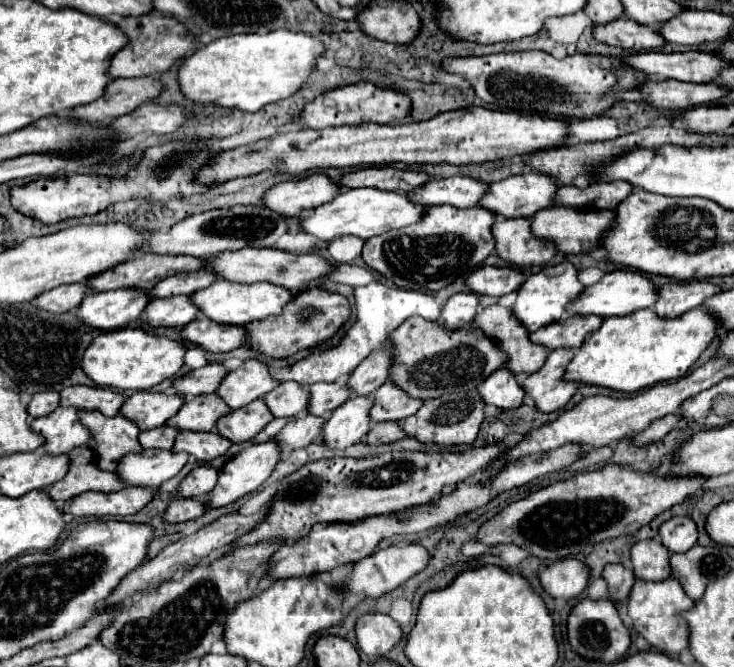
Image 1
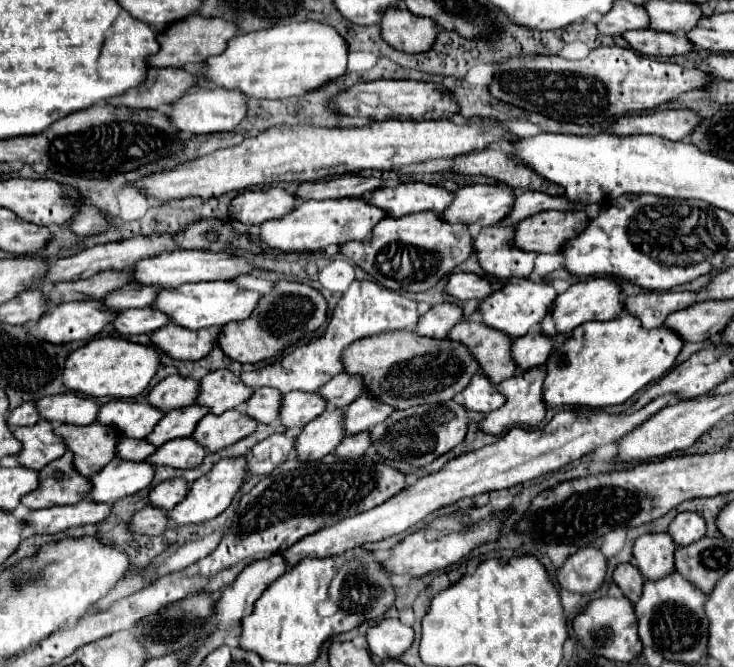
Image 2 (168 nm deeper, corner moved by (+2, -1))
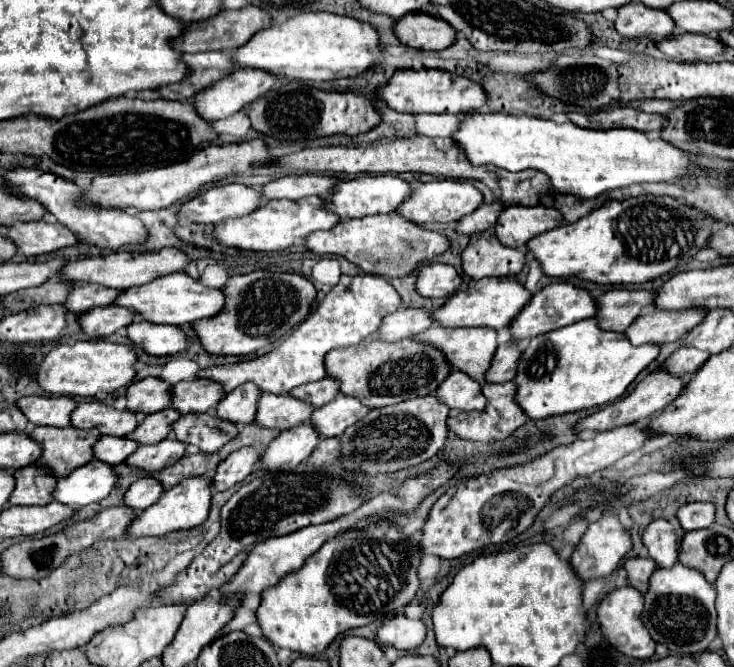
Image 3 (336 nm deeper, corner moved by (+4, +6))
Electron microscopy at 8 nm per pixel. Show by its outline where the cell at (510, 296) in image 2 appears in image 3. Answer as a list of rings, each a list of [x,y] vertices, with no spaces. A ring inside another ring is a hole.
[[[484,277],[470,283],[466,291],[460,291],[454,297],[450,297],[434,313],[434,319],[444,327],[492,327],[500,331],[512,325],[512,321],[530,303],[530,299],[532,299],[532,291],[528,291],[524,283],[518,281],[516,277],[504,277],[504,279]]]

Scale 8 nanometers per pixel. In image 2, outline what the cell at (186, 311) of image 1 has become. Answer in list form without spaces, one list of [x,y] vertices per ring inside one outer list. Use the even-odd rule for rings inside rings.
[[[140,308],[140,310],[122,310],[114,318],[112,326],[120,336],[130,334],[150,334],[162,326],[166,326],[170,320],[164,312],[154,308]]]

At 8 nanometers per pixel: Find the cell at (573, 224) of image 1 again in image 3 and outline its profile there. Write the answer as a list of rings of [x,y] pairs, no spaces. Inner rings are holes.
[[[510,205],[496,223],[496,235],[506,247],[524,247],[532,237],[564,225],[564,215],[556,207]]]

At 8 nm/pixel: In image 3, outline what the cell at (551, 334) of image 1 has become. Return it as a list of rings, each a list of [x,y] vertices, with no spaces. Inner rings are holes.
[[[506,341],[496,349],[496,355],[492,359],[492,367],[486,375],[486,381],[490,383],[504,383],[512,381],[518,371],[518,361],[522,355],[522,347],[516,341]]]

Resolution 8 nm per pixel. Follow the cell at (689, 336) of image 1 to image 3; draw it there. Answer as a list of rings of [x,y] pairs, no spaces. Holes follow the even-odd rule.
[[[584,319],[530,341],[518,363],[516,401],[530,419],[546,419],[570,411],[606,405],[622,397],[626,387],[660,355],[660,345],[632,345],[624,333],[604,331],[598,319]]]

